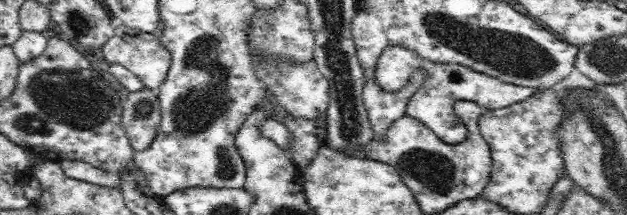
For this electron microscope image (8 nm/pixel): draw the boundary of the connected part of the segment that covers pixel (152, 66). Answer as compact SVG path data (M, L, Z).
M116 23L114 35L101 47L105 61L109 64L120 64L136 75L144 88L158 92L166 80L171 64L171 53L160 43L159 33L132 32L124 24Z

